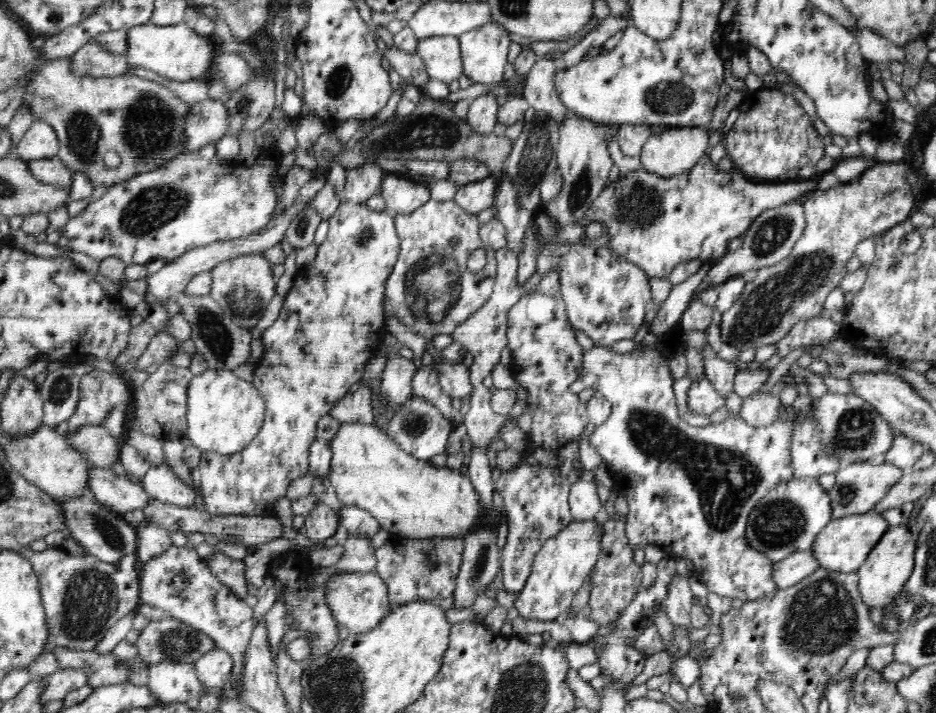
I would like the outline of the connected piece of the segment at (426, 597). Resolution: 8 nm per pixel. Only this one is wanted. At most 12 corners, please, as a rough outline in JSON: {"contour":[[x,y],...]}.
{"contour":[[391,533],[375,550],[394,606],[452,597],[465,540]]}

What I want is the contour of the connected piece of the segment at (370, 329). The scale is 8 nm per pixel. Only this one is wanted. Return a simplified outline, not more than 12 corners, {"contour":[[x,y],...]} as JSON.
{"contour":[[340,204],[262,333],[266,403],[202,451],[209,515],[271,515],[385,333],[394,216]]}

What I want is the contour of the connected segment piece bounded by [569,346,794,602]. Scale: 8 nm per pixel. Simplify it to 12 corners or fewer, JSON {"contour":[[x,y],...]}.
{"contour":[[656,350],[584,352],[589,444],[633,551],[770,601],[751,510],[794,477],[792,421],[688,425]]}

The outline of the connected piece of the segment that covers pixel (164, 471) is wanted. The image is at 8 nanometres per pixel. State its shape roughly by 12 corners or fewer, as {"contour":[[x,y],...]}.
{"contour":[[168,465],[150,467],[140,481],[150,498],[194,506],[195,490]]}

